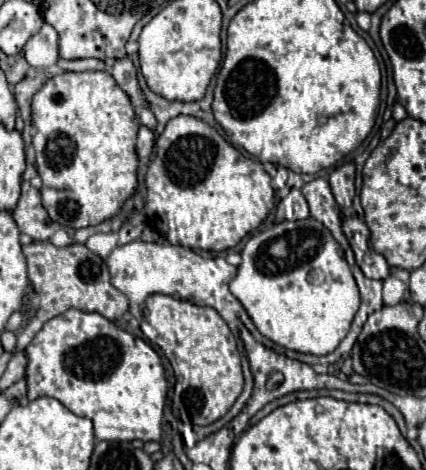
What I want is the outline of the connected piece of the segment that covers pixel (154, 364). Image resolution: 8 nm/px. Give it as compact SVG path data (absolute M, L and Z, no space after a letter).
M68 310L44 324L44 328L28 344L26 356L28 400L36 400L42 396L60 400L76 416L84 416L94 422L94 434L98 440L160 440L168 382L160 356L142 338L136 338L122 328L116 328L110 320L96 312Z

